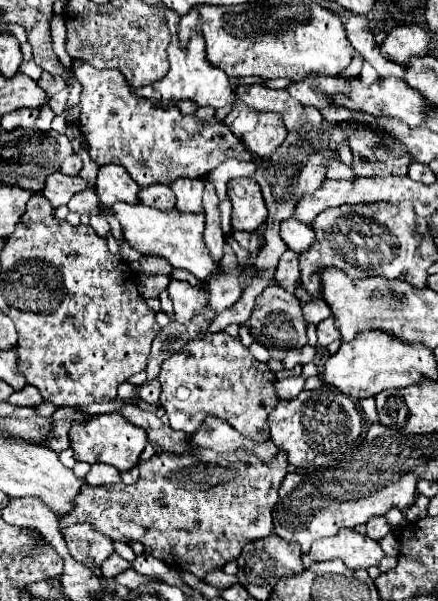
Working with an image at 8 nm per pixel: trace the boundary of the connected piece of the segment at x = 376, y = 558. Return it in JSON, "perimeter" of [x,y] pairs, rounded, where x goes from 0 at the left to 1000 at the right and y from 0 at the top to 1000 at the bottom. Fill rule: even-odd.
{"perimeter":[[[779,880],[765,894],[719,900],[710,920],[692,923],[692,937],[705,947],[719,933],[779,930],[797,947],[838,947],[847,940],[865,940],[874,927],[879,920],[861,900],[838,890],[820,890],[806,880]]]}

